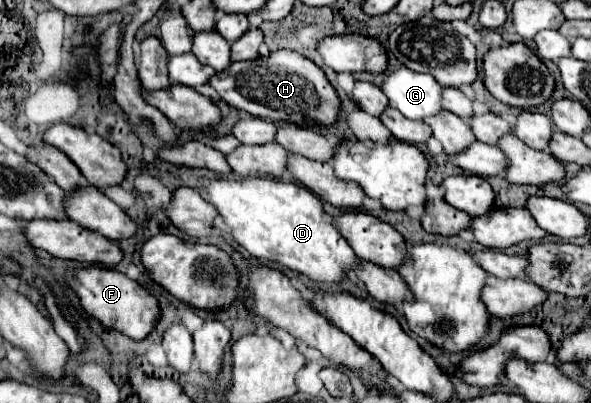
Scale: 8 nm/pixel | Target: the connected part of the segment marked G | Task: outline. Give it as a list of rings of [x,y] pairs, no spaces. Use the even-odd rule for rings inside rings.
[[[407,67],[387,75],[383,91],[391,107],[399,109],[409,119],[425,119],[443,111],[443,87],[429,73],[415,73]]]

